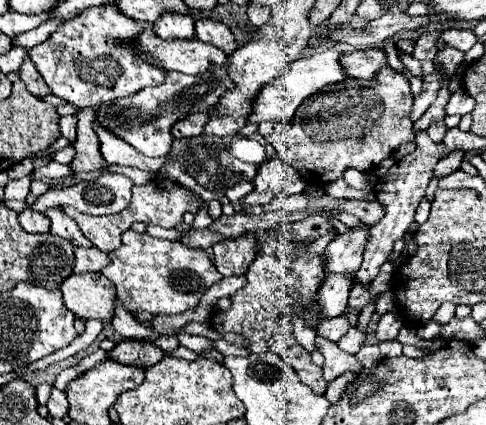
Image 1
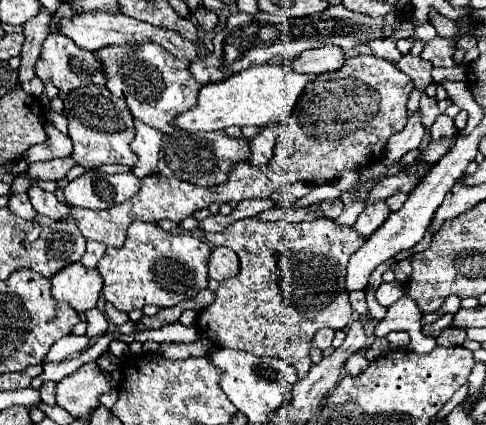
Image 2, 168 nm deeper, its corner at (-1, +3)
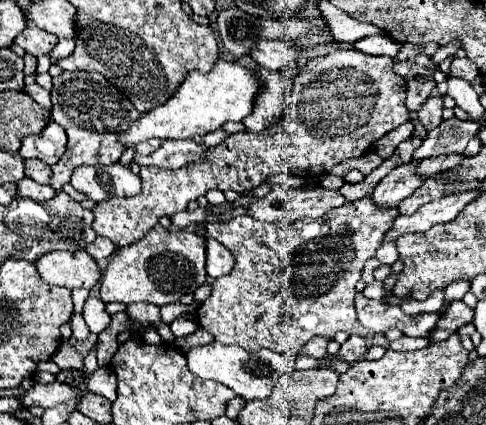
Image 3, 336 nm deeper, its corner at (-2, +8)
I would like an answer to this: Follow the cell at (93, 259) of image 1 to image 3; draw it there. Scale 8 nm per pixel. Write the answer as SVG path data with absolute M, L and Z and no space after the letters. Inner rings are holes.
M96 236L96 240L86 248L86 252L88 252L96 262L102 262L102 260L110 258L110 256L116 252L116 246L114 246L110 240L106 240L106 238L102 238L102 236Z

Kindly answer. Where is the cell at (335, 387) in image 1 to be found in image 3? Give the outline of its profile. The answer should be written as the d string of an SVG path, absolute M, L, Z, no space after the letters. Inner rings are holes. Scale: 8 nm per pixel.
M350 336L344 344L342 344L342 348L340 348L340 352L336 354L336 356L332 356L334 360L344 360L344 362L348 362L348 364L352 364L352 362L356 362L356 360L362 360L364 358L364 354L366 354L366 342L364 342L364 338L362 336Z

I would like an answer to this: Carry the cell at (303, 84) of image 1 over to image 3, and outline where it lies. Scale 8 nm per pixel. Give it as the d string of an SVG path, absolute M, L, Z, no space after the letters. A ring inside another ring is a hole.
M216 62L216 66L208 74L190 72L176 94L166 104L142 114L142 118L120 136L120 142L126 146L134 146L150 138L164 140L204 136L230 120L244 120L250 110L254 110L254 96L260 90L262 80L258 80L258 74L252 68L246 68L238 62Z

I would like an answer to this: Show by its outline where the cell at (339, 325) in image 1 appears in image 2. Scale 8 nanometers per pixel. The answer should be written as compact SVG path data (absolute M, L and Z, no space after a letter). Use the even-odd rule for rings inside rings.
M319 329L317 333L315 333L315 339L313 339L313 347L317 347L317 349L327 349L327 347L331 347L331 341L333 341L333 335L335 335L335 331L333 329Z

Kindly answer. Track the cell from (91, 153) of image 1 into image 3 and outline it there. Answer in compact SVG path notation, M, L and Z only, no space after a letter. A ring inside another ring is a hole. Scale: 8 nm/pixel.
M38 158L24 160L24 172L26 172L28 178L36 180L38 184L50 184L50 172L52 172L52 168L48 164L44 164L42 160L38 160Z

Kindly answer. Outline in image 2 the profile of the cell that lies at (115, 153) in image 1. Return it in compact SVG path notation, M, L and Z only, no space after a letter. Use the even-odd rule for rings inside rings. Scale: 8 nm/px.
M91 85L71 91L63 101L63 115L67 117L67 129L73 141L71 159L75 161L75 165L87 169L113 163L123 163L129 167L135 165L137 157L133 157L133 151L129 149L129 143L135 137L131 111L125 101L115 97L107 87Z

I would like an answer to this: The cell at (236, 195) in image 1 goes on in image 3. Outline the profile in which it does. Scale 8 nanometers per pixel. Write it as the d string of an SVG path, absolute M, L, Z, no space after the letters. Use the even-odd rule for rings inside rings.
M354 48L308 60L294 78L294 100L278 126L260 134L230 134L220 146L208 150L202 164L188 164L178 170L142 168L142 192L138 196L106 200L92 208L94 232L110 238L116 246L128 246L144 238L162 216L186 210L190 200L198 200L210 190L250 194L270 176L288 172L302 178L318 178L336 164L366 154L376 140L410 118L404 106L406 80L394 74L392 64L394 60L388 56L370 56Z

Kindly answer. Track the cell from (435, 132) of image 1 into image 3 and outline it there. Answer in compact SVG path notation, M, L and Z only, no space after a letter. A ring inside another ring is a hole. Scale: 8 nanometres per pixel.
M414 56L410 60L396 60L394 62L394 72L404 76L408 82L408 96L406 96L406 108L410 112L418 112L422 108L422 102L426 102L436 88L434 82L434 70L436 64L432 62L430 56Z

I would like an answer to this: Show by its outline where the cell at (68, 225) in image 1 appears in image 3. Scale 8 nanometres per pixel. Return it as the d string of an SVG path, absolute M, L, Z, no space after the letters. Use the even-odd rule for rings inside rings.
M22 178L18 182L18 194L22 198L30 198L30 200L36 200L36 202L48 202L56 194L56 190L50 188L48 184L44 186L44 184L38 184L38 182L30 180L30 178Z

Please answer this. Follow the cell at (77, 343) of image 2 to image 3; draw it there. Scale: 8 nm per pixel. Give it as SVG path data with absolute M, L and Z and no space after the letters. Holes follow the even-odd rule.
M72 314L70 326L72 326L72 336L76 340L86 340L86 336L90 334L90 330L88 330L88 326L86 326L86 322L84 322L84 318L80 314Z

